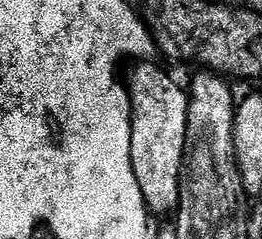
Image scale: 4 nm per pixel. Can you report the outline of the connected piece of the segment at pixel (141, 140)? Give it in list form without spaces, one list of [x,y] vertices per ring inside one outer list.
[[[137,63],[132,67],[127,80],[129,106],[133,109],[131,123],[131,167],[135,171],[135,179],[139,183],[141,197],[150,214],[172,214],[181,204],[181,167],[185,164],[185,136],[187,135],[187,111],[189,110],[189,94],[184,88],[175,85],[157,65],[153,63]]]

